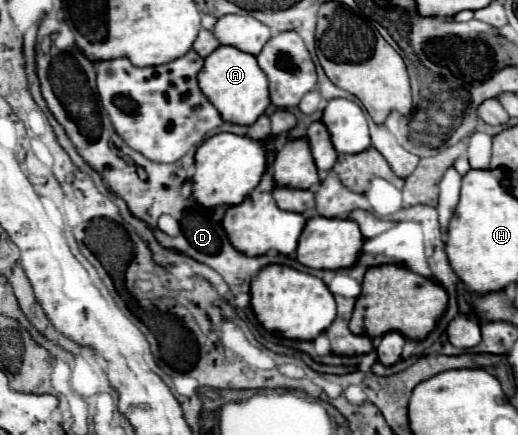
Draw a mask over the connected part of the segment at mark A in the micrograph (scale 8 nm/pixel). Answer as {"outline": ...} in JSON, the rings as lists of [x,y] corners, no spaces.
{"outline":[[[219,46],[205,58],[205,66],[197,76],[201,92],[211,100],[211,104],[219,110],[223,120],[233,124],[253,124],[271,104],[267,76],[263,74],[257,58],[253,54],[241,52],[233,46]]]}

